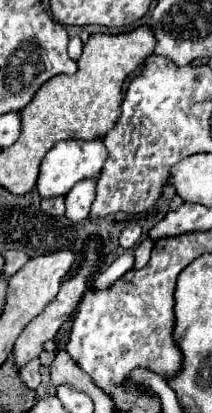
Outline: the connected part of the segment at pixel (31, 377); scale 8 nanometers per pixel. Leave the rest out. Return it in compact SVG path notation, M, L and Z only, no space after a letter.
M39 358L31 360L29 364L25 364L21 368L21 378L29 388L37 388L41 382L41 374L39 374Z

